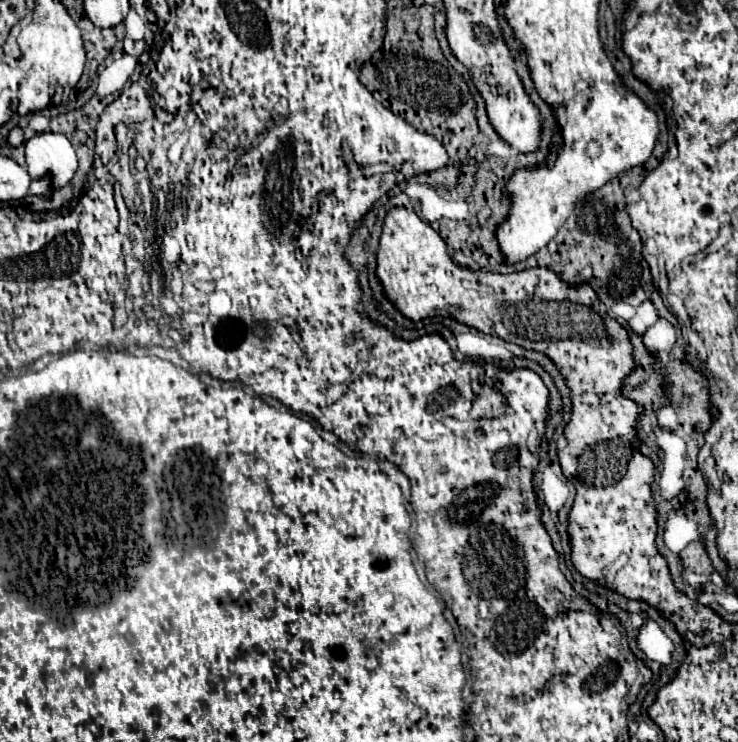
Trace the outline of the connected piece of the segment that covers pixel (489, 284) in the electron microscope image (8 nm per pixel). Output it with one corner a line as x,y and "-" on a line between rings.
392,208
392,210
388,212
386,220
384,220
384,230
382,230
382,236
380,236
378,270
376,270
376,274
378,274
378,280
380,280
382,286
384,286
386,296
388,296
388,298
396,304
396,308
398,308
404,316
408,316
410,320
422,320
422,318
426,318
426,316
454,316
458,322
468,324
468,326
472,326
472,328
476,328
476,330
480,330
480,332
486,332
486,334
496,332
496,324
502,324
502,338
504,338
504,340
516,342
516,344
520,344
522,348
528,348
528,350
544,352
546,356
550,356
550,358
556,362
556,366
560,368
562,376
568,380
568,386
570,386
570,390
572,390
572,404
574,404
574,408
572,408
572,418
570,418
570,422
568,422
568,426
566,426
566,430
564,430
564,434
566,434
566,438
568,438
568,452
560,452
560,454
558,454
558,456
560,456
560,466
562,466
564,476
570,478
570,480
574,482
574,486
576,486
576,500
574,500
574,506
572,506
572,510
570,510
570,538
572,538
572,562
574,562
574,568
576,568
582,576
596,580
596,578
602,578
602,570
604,570
608,564
612,564
620,554
628,554
626,566
616,572
616,580
614,580
616,592
620,592
620,594
624,594
624,596
628,596
628,598
644,600
644,602
656,606
656,608
662,610
664,616
666,616
670,622
674,622
674,624
676,624
676,622
682,622
682,630
676,626
676,630
678,630
682,636
686,636
688,632
694,632
694,634
710,632
710,622
714,622
714,618
720,618
720,616
714,614
712,608
708,608
708,606
700,604
698,600
692,600
692,598
688,598
684,592
680,592
680,590
674,586
674,580
672,580
672,576
670,576
666,558
658,552
658,548
654,550
654,538
656,538
656,532
658,532
658,524
656,524
656,514
658,514
658,512
656,512
656,508
654,508
652,482
654,482
656,468
654,468
654,462
652,462
650,458
644,458
644,456
640,454
640,450
638,450
638,438
636,438
636,424
638,424
638,420
640,420
644,408
642,408
638,402
628,400
628,398
622,396
622,384
624,384
624,380
638,368
638,364
636,364
636,360
634,360
634,356
632,356
632,342
630,342
630,336
628,336
626,328
620,326
614,318
610,318
610,316
606,314
606,310
602,308
600,298
598,298
598,294
594,292
594,288
592,288
590,284
576,284
576,286
572,286
572,284
564,282
556,272
552,272
552,270
548,270
548,268
528,268
528,270
512,272
512,274
496,274
496,272
490,272
488,268
476,268
476,270
474,270
474,268
466,268
466,266
462,266
462,264
458,264
458,262
454,260
450,248
448,248
446,242
440,238
440,234
438,234
428,222
420,220
420,218
416,216
416,212
410,212
410,210
406,210
406,208

